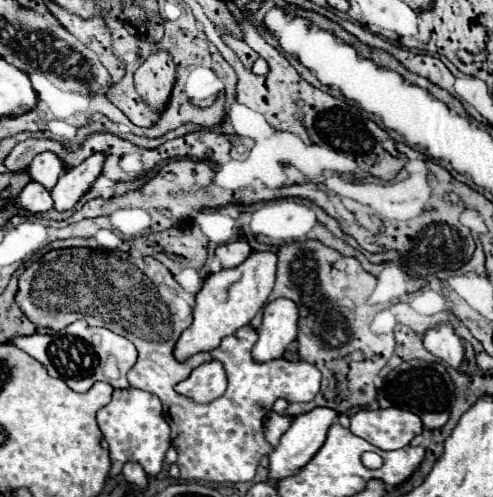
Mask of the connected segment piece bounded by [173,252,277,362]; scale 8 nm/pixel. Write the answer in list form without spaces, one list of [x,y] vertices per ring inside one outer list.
[[[251,252],[251,256],[235,270],[219,270],[211,274],[197,294],[193,310],[193,324],[179,336],[173,356],[179,362],[189,360],[197,352],[211,352],[219,348],[221,340],[247,326],[253,316],[265,306],[275,282],[277,256],[271,252]]]

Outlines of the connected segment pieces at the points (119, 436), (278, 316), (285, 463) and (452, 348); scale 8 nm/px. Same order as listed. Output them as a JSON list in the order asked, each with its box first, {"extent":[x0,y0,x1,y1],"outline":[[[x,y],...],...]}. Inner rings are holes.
[{"extent":[97,388,171,478],"outline":[[[137,388],[113,390],[113,400],[97,412],[99,428],[109,442],[109,456],[111,456],[111,470],[109,476],[115,478],[123,464],[137,462],[149,476],[157,476],[163,466],[163,456],[171,446],[171,430],[163,418],[161,400],[155,394]]]},{"extent":[251,298,299,362],"outline":[[[277,298],[265,306],[263,324],[259,328],[259,340],[251,350],[255,362],[267,362],[283,358],[291,342],[297,338],[299,312],[295,302]]]},{"extent":[269,408,337,480],"outline":[[[315,408],[307,414],[293,418],[289,430],[281,436],[279,446],[269,454],[269,480],[281,480],[281,478],[293,476],[299,468],[303,468],[315,456],[315,452],[323,446],[327,430],[335,418],[337,418],[337,412],[331,408]]]},{"extent":[423,324,463,370],"outline":[[[445,324],[437,330],[429,330],[423,338],[423,344],[429,350],[429,354],[435,356],[437,360],[441,360],[447,368],[459,370],[459,366],[463,362],[463,344],[455,336],[451,326]]]}]

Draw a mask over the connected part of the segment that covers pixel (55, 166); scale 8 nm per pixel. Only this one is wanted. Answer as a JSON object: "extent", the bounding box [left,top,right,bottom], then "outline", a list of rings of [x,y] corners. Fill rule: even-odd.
{"extent":[27,152,63,190],"outline":[[[43,152],[43,154],[35,156],[35,160],[27,168],[27,172],[33,182],[39,182],[39,184],[43,184],[43,188],[51,190],[57,184],[59,176],[63,174],[63,164],[53,152]]]}

